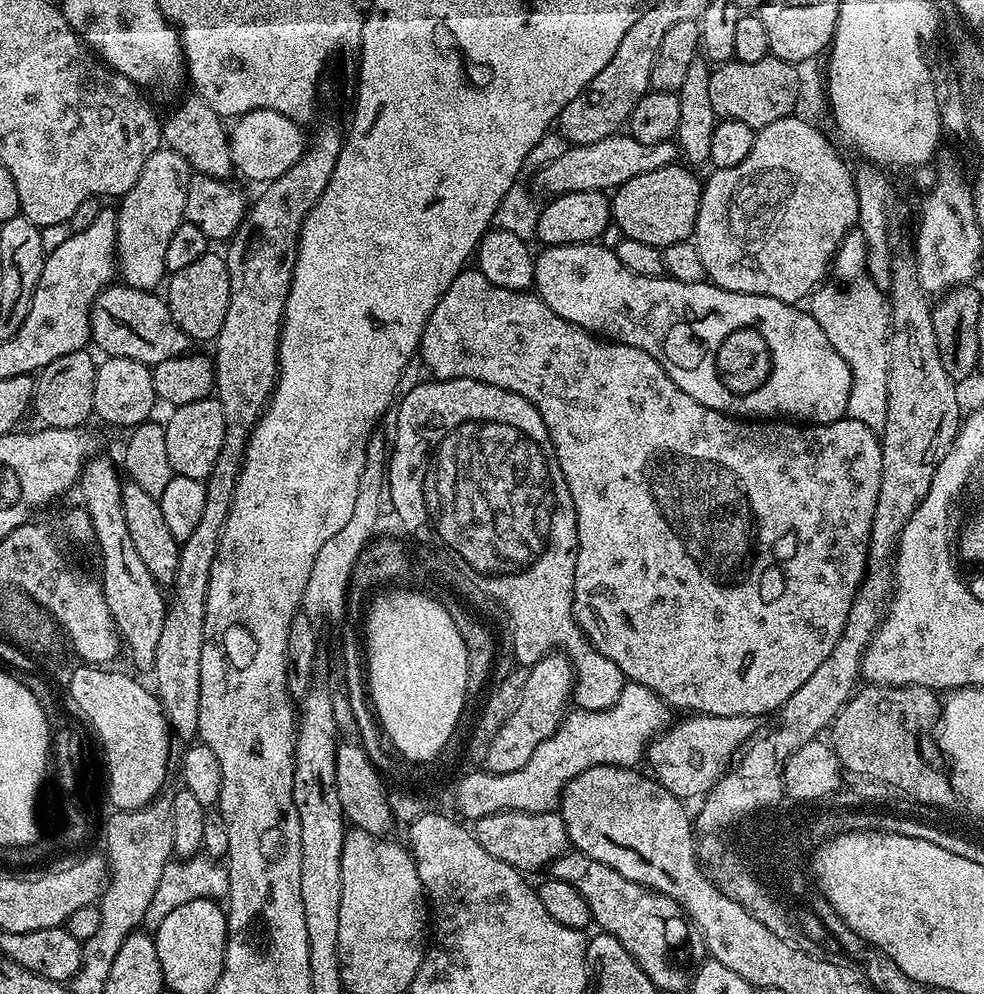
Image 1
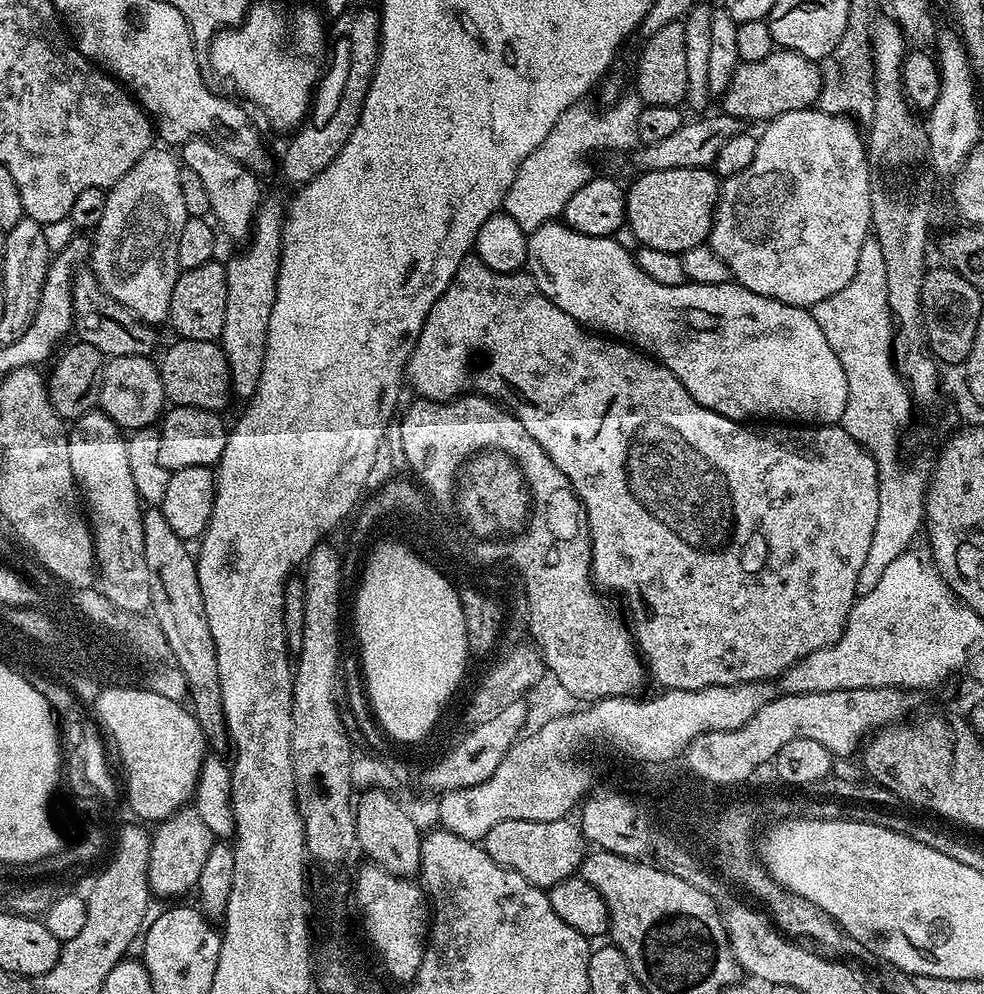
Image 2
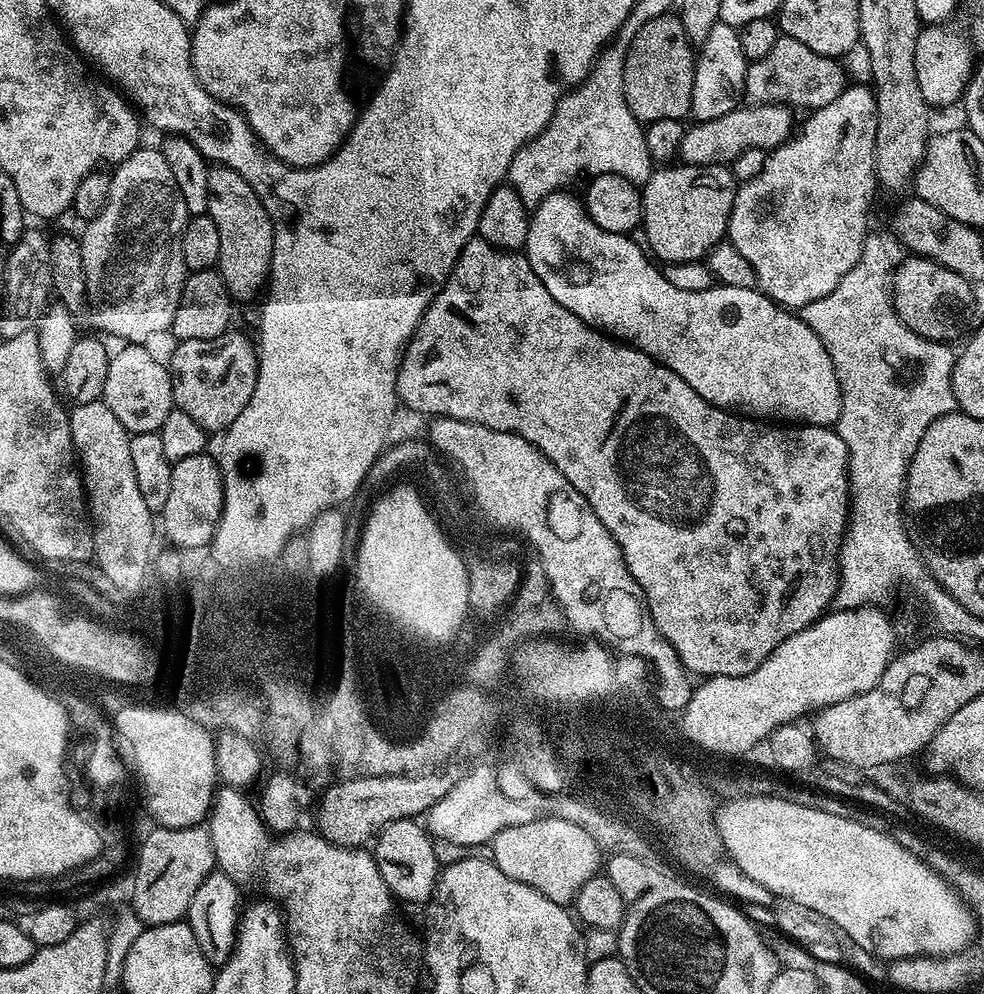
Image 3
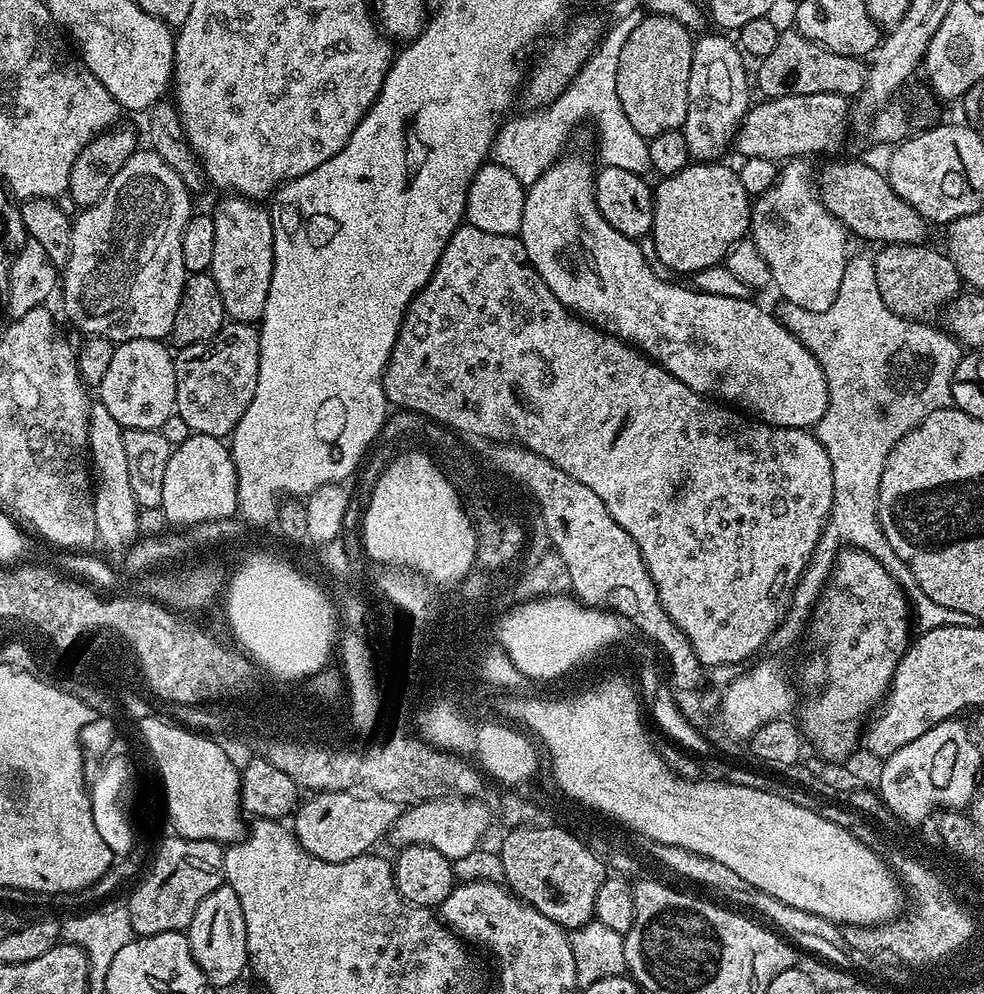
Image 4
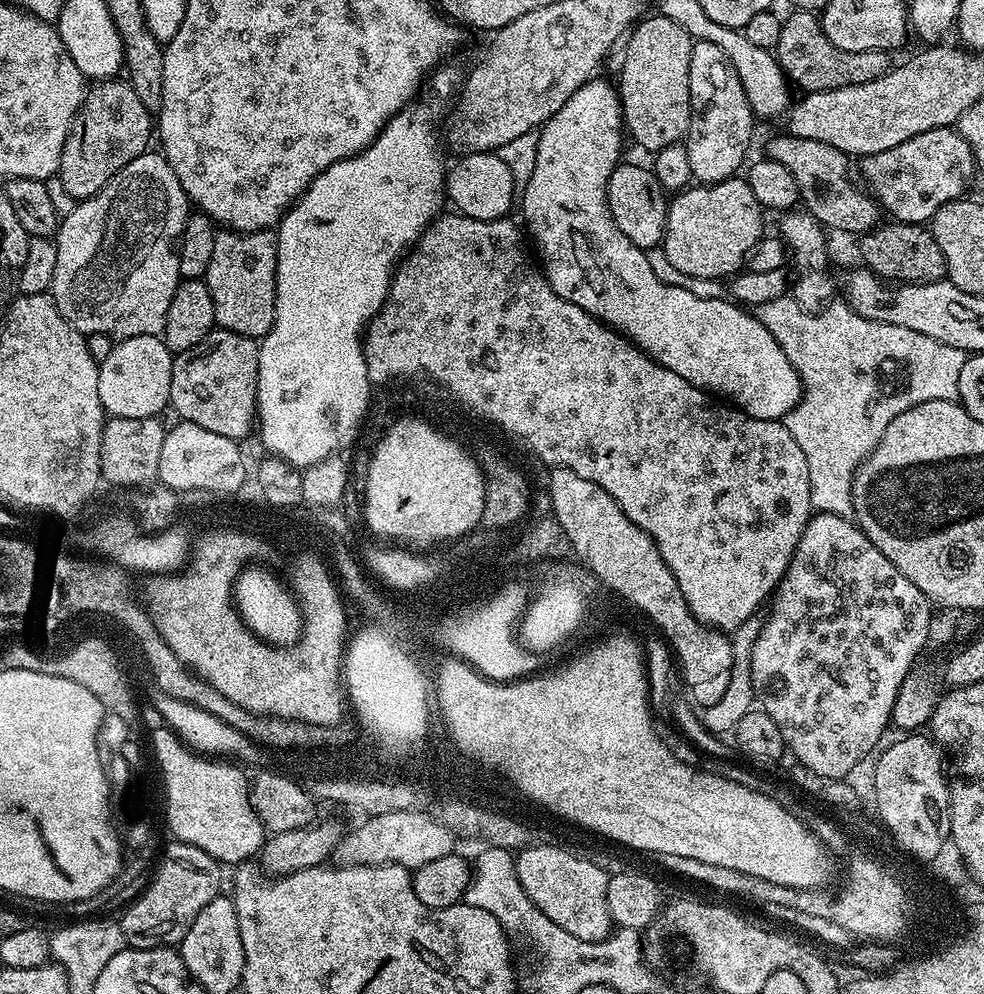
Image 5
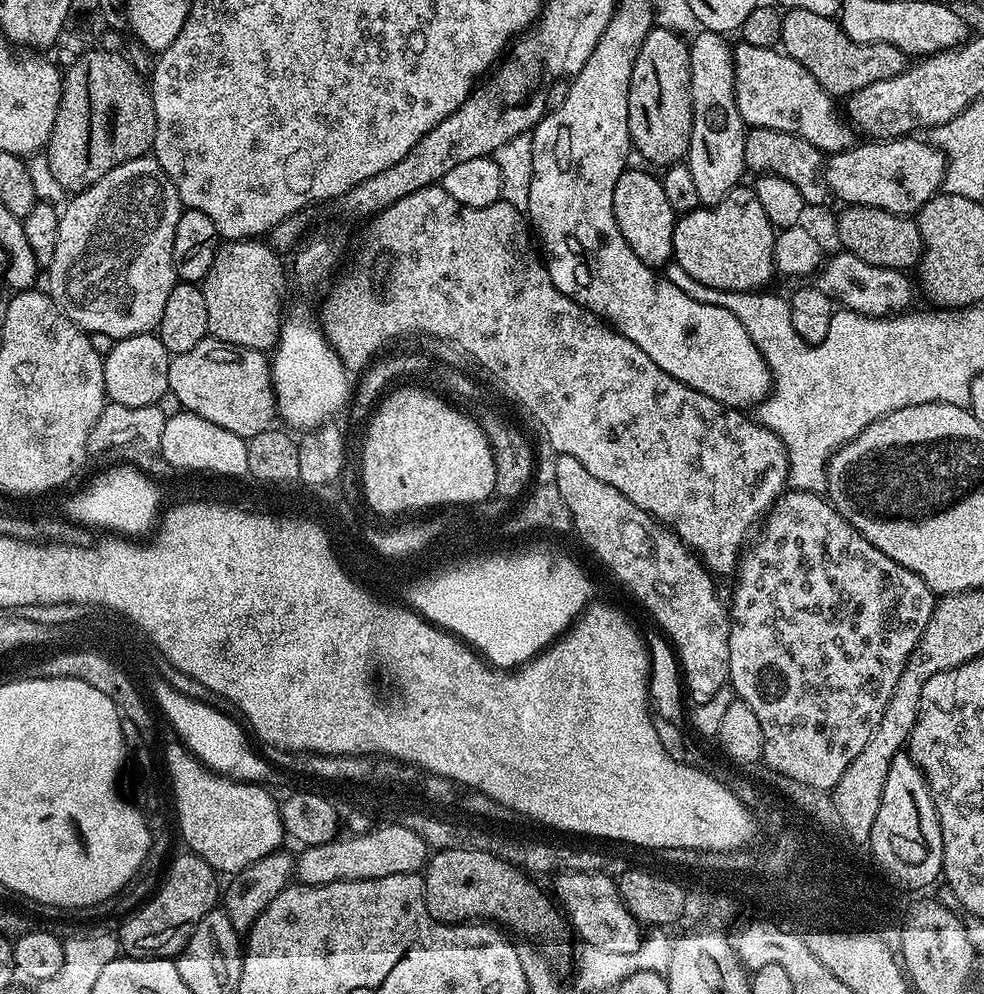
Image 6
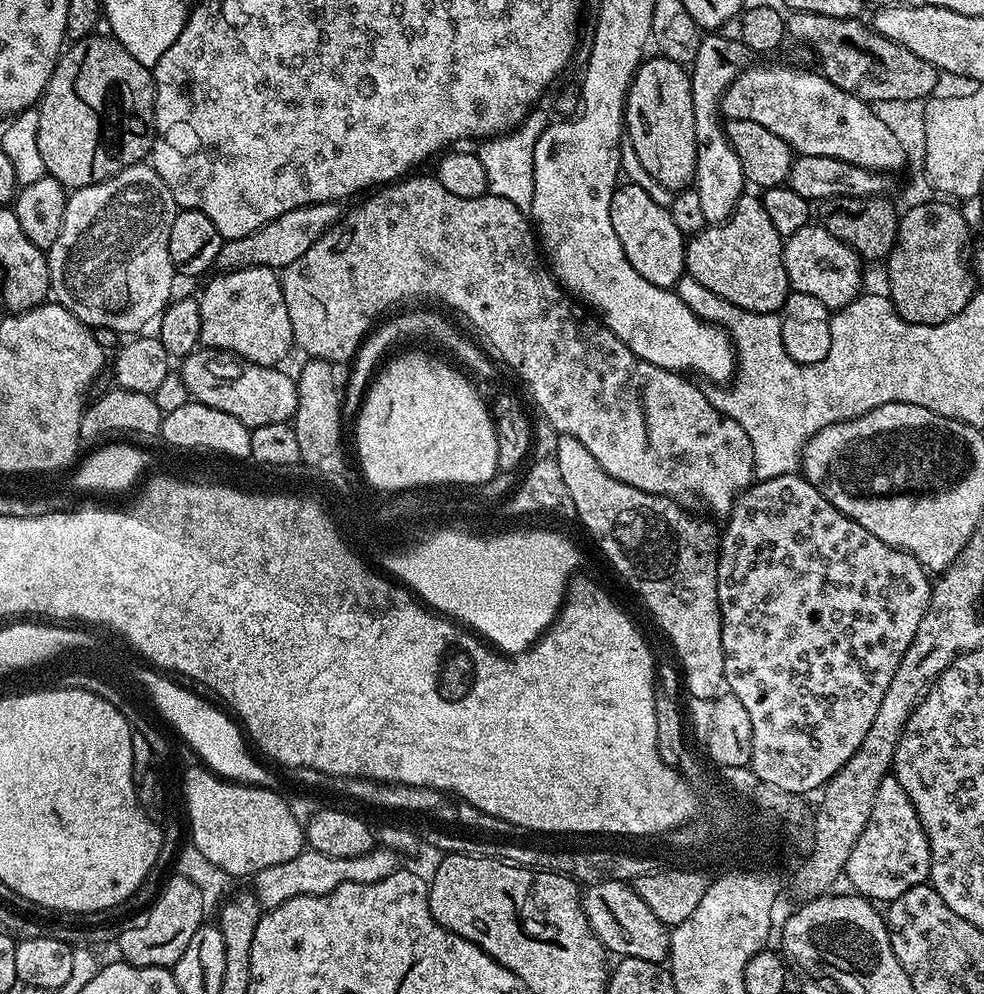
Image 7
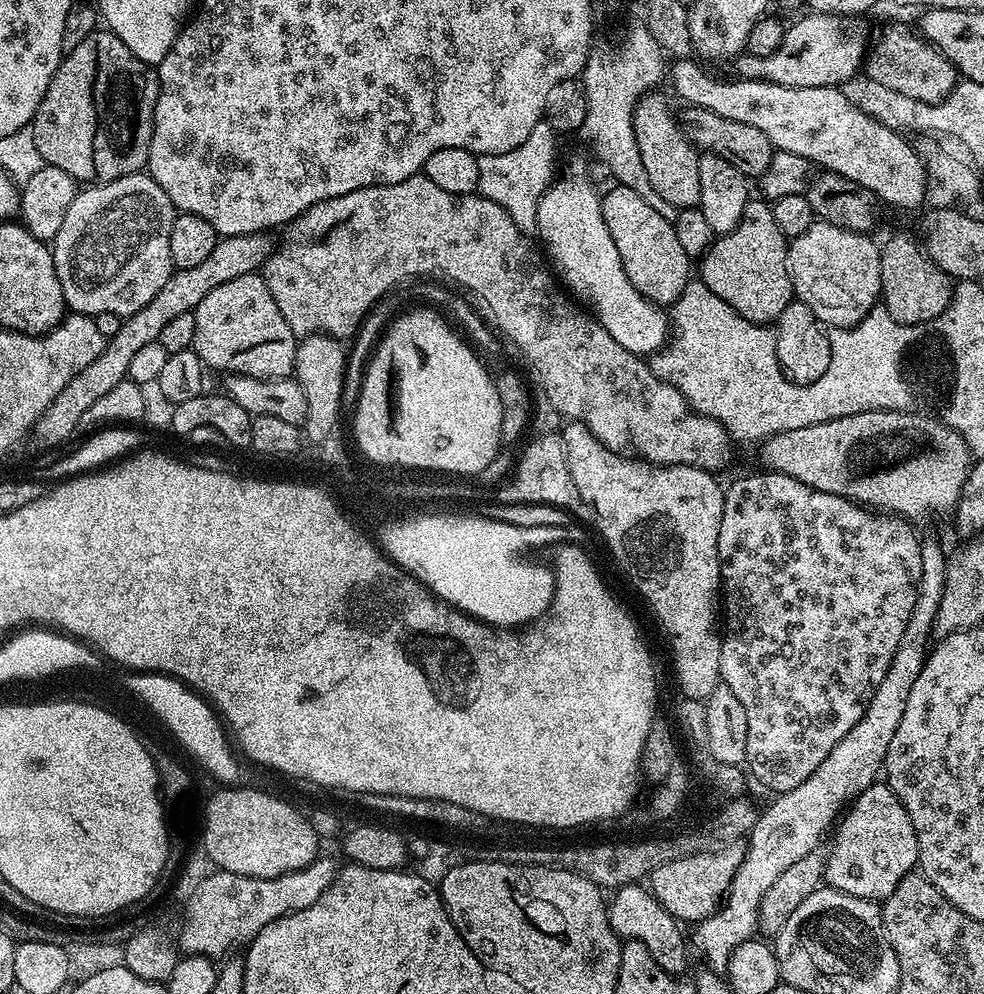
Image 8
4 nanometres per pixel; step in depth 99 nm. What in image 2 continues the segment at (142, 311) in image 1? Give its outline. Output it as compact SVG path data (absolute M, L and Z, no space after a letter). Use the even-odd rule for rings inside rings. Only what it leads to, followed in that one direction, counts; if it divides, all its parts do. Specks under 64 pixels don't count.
M80 270L72 277L72 319L74 332L79 343L89 344L98 349L106 358L114 356L153 355L156 348L157 329L145 320L138 320L122 302L110 298L102 290L98 278L91 270Z

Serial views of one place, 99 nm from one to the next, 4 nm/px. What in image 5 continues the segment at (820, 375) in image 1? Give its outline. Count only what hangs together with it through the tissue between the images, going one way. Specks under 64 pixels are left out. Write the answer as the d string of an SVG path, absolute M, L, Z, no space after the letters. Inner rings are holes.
M593 78L582 85L562 106L562 110L549 118L539 133L534 174L530 174L530 182L522 188L523 223L526 228L528 223L527 231L530 236L532 231L540 247L539 259L544 275L564 300L574 302L574 306L586 310L601 324L608 325L621 336L627 336L651 360L666 366L666 370L674 370L674 374L686 378L686 382L695 388L702 388L731 402L755 420L783 421L784 415L800 401L802 395L800 376L794 366L790 366L784 344L766 330L747 307L728 298L705 298L699 291L682 290L682 286L661 282L658 274L650 270L647 251L634 246L634 242L618 230L608 209L606 190L610 174L614 174L616 165L622 160L620 143L626 140L624 110L620 107L617 85L600 79Z

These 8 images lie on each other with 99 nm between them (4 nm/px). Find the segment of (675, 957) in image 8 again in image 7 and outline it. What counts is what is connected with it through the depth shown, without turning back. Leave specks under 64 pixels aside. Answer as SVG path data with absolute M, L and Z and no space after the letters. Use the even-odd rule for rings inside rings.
M604 881L589 884L582 899L584 913L594 934L613 957L642 958L655 964L664 964L667 961L669 929L658 918L654 918L654 910L650 910L650 906L642 902L631 883Z

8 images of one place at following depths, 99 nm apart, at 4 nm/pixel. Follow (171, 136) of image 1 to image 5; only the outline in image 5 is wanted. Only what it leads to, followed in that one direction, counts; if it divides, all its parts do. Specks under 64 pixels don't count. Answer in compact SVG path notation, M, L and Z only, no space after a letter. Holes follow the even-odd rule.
M220 230L216 233L214 250L210 253L210 266L203 276L214 302L216 328L225 328L234 334L262 338L274 326L276 317L276 234L275 231L234 232Z

